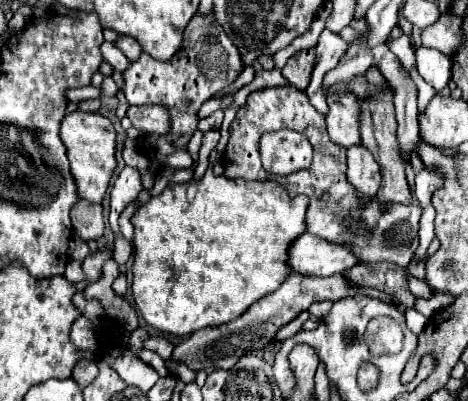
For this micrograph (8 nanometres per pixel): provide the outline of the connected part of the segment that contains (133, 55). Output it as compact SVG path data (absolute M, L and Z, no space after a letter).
M120 37L116 45L128 57L128 61L136 61L140 57L140 53L142 53L140 43L136 39L132 39L132 37Z

